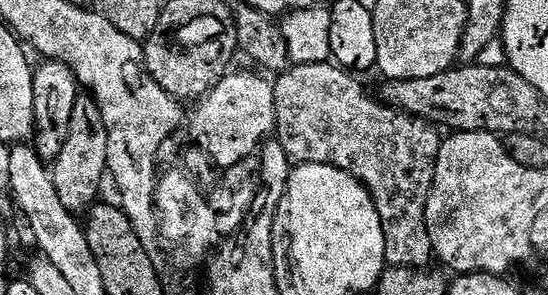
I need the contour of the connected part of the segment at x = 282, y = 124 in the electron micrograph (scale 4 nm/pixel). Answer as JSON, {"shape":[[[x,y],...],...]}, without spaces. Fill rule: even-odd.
{"shape":[[[326,62],[323,64],[293,64],[286,72],[280,73],[273,84],[273,93],[275,94],[275,120],[277,127],[275,129],[275,138],[287,150],[290,161],[294,165],[299,164],[330,164],[349,172],[357,180],[364,184],[375,202],[375,210],[379,210],[379,218],[383,226],[383,238],[385,239],[385,262],[389,266],[407,266],[408,268],[427,268],[434,263],[435,257],[433,247],[431,246],[431,234],[427,234],[427,202],[431,194],[431,186],[435,178],[435,166],[439,158],[439,150],[443,139],[438,125],[423,119],[421,116],[412,116],[406,112],[401,112],[397,108],[392,108],[384,100],[376,95],[368,96],[365,88],[356,80],[352,71],[346,70],[336,63]]]}

